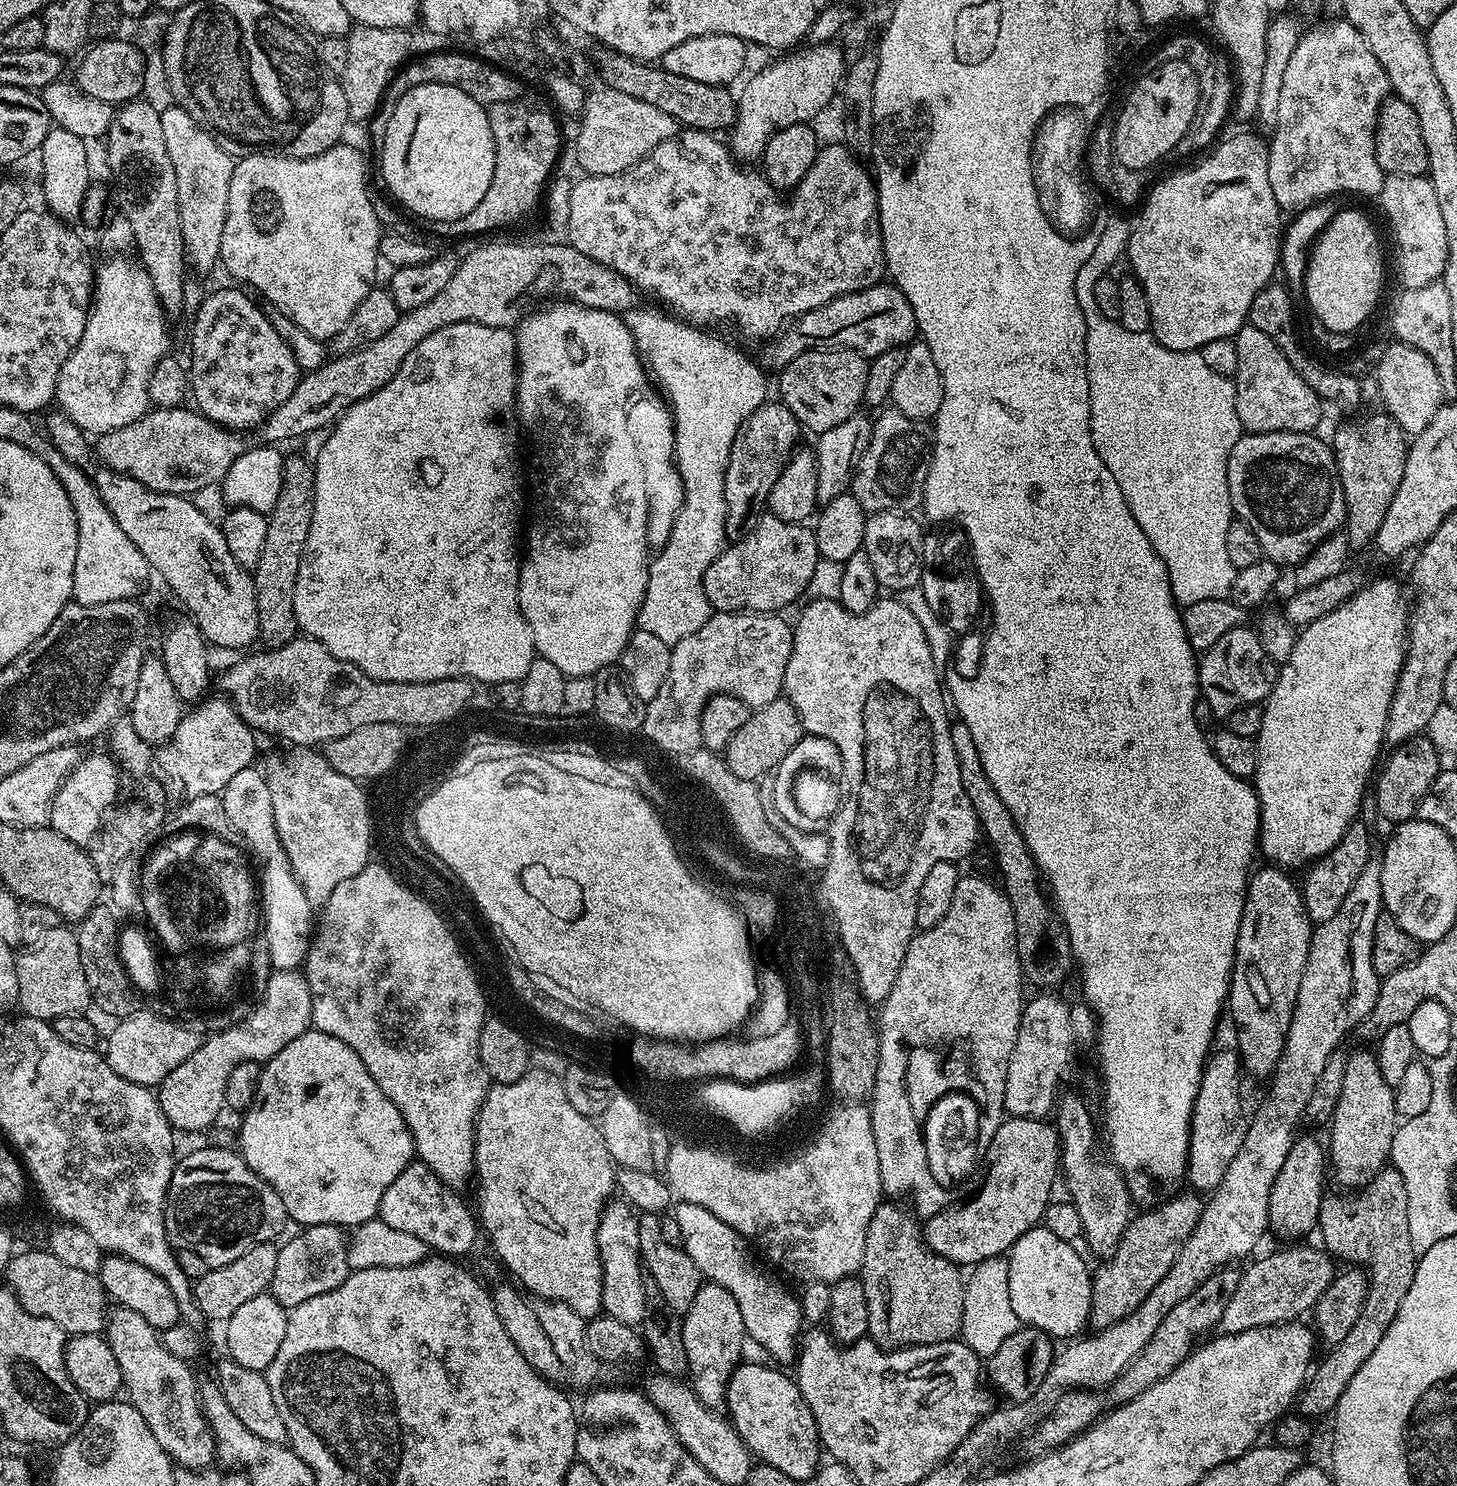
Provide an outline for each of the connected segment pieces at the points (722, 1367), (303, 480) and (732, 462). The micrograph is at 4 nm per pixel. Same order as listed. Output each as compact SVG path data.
M704 1282L701 1283L690 1310L683 1313L681 1330L688 1363L687 1383L703 1404L713 1410L719 1409L725 1403L728 1383L733 1370L741 1363L740 1355L744 1352L744 1344L746 1345L742 1310L738 1310L738 1302L734 1302L730 1290Z
M291 454L285 457L282 491L278 494L272 511L267 513L266 546L262 546L260 562L256 565L252 578L254 590L256 591L256 613L258 614L258 626L260 627L258 640L265 649L281 648L283 644L288 644L291 640L295 640L298 635L292 603L294 602L296 575L300 569L300 561L305 559L306 556L310 522L314 514L315 477L315 467L309 459L306 461L300 456L291 456Z
M766 402L758 406L744 419L736 431L734 442L730 446L730 458L726 462L724 479L724 497L726 498L726 537L735 542L748 535L751 512L759 513L767 501L774 482L788 465L792 453L797 451L796 439L802 435L796 416L782 402Z

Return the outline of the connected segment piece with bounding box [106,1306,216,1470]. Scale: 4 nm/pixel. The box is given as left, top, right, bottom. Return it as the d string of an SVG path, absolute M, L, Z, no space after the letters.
M119 1306L113 1307L108 1313L106 1321L106 1339L110 1350L114 1350L114 1358L118 1358L118 1370L122 1370L124 1379L122 1388L126 1395L127 1403L133 1404L146 1418L146 1426L150 1426L150 1434L158 1438L158 1446L166 1450L172 1459L173 1465L189 1470L208 1470L213 1467L216 1460L216 1447L212 1432L208 1428L206 1418L200 1413L200 1394L198 1380L192 1377L189 1361L174 1358L170 1350L166 1350L162 1343L162 1336L157 1329L146 1322L146 1318L138 1318L134 1310L126 1310Z

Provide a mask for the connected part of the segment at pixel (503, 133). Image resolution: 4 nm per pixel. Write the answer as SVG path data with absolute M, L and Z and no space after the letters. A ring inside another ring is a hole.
M517 101L490 104L487 109L490 134L494 134L494 178L490 178L490 190L482 194L482 202L470 214L448 224L435 222L436 231L449 232L452 236L476 236L479 232L508 228L518 223L536 203L541 203L542 193L553 175L552 167L560 152L560 128L555 118L540 108L527 108L524 102Z

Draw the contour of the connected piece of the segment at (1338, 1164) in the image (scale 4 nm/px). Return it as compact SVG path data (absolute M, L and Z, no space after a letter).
M1360 1048L1347 1053L1346 1075L1342 1078L1342 1094L1330 1121L1332 1141L1327 1141L1330 1172L1344 1188L1359 1190L1374 1179L1389 1163L1391 1143L1398 1125L1396 1093L1393 1085L1382 1078L1375 1051Z

